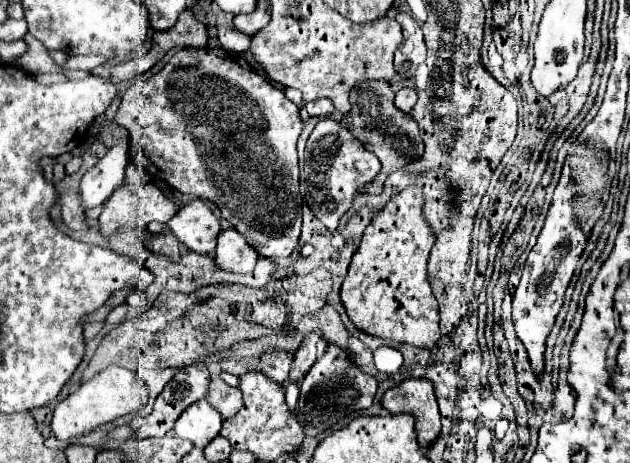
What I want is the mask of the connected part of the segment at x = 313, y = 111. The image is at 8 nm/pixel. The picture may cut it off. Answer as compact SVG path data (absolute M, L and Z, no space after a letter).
M316 99L306 103L306 111L310 117L328 117L334 113L334 105L328 99Z

